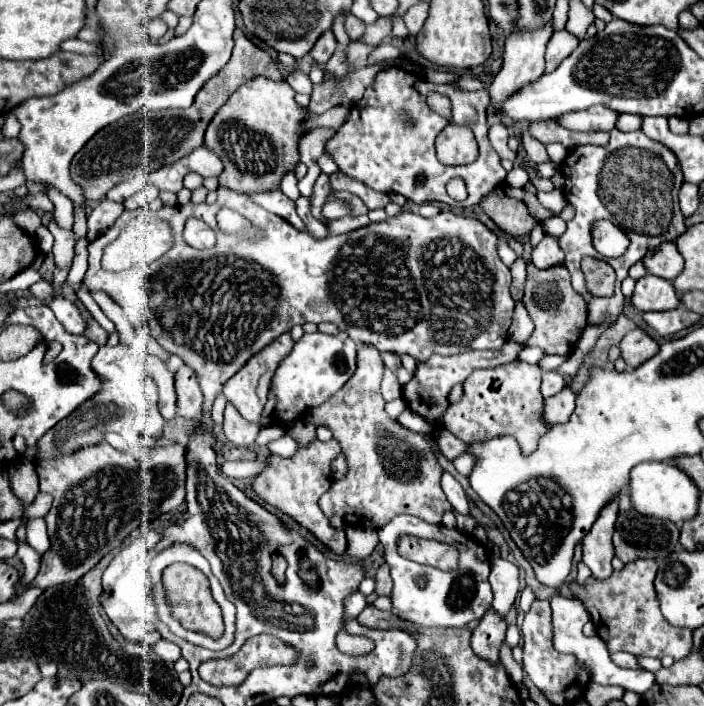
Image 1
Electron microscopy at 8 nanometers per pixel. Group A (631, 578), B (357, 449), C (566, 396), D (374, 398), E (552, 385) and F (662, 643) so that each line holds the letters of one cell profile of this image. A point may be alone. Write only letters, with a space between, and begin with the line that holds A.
A F
B D
C
E

